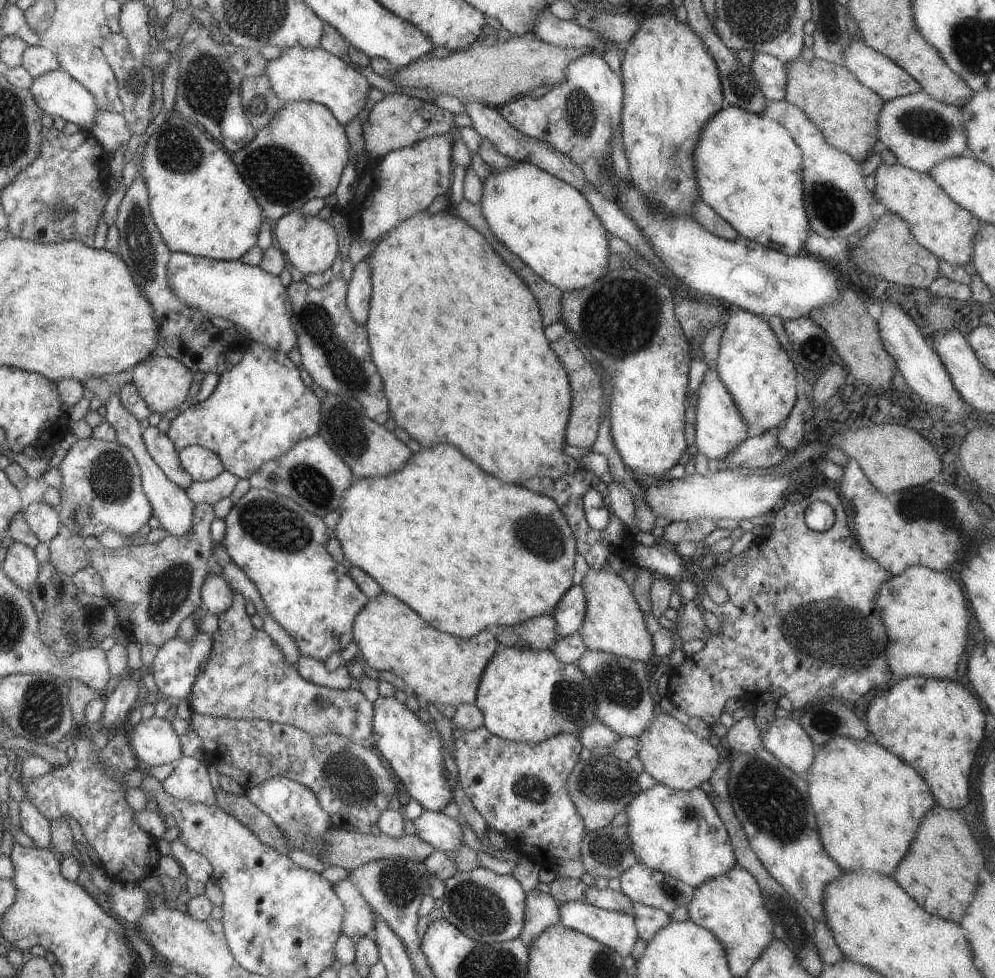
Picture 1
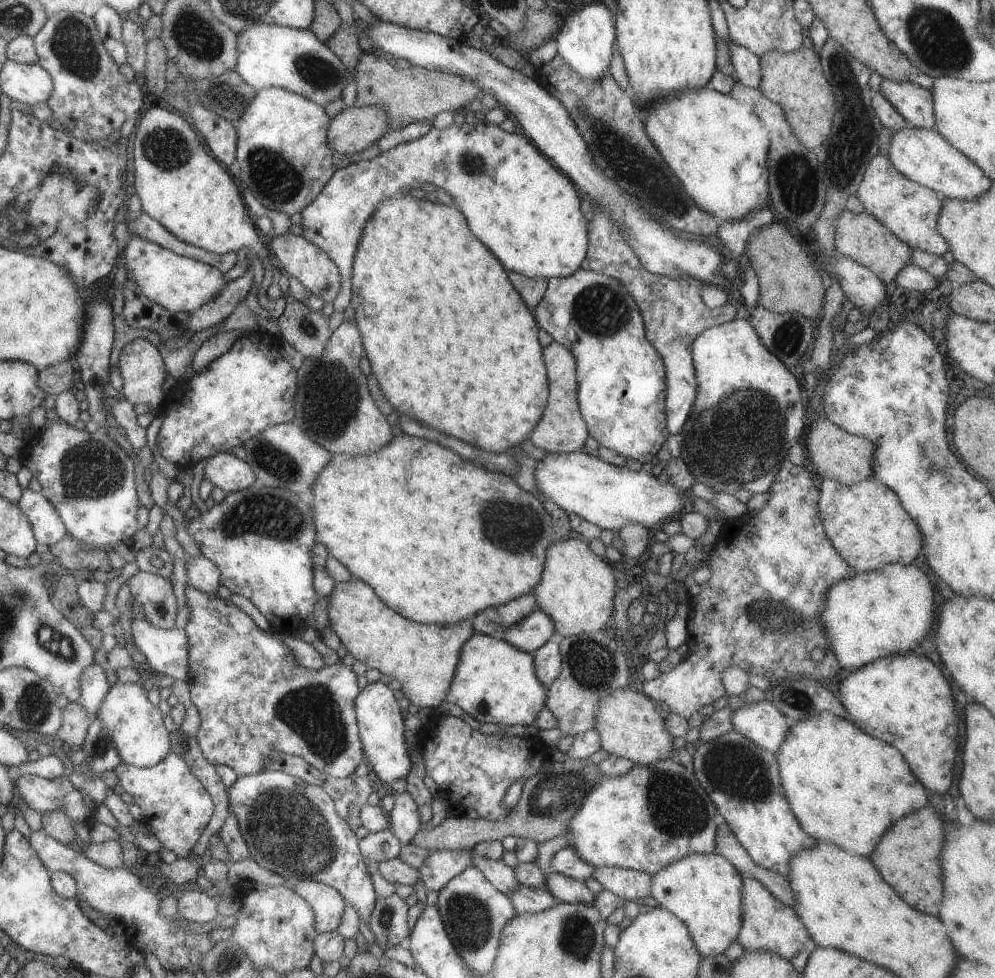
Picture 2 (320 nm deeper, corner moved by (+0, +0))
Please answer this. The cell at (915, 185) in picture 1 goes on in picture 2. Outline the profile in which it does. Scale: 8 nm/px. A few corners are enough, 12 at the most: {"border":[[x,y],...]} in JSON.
{"border":[[883,152],[855,196],[910,249],[942,255],[939,194]]}

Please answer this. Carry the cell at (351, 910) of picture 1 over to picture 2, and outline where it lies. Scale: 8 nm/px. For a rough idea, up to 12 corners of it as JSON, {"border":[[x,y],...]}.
{"border":[[301,879],[293,892],[313,908],[315,930],[335,932],[346,906],[331,886]]}

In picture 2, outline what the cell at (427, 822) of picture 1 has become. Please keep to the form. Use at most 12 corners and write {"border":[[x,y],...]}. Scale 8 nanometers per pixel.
{"border":[[406,792],[392,794],[391,832],[409,844],[419,831],[417,806]]}

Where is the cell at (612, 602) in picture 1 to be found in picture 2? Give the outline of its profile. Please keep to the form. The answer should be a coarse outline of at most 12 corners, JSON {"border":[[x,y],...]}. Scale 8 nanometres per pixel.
{"border":[[575,534],[529,592],[557,636],[604,630],[615,578]]}

